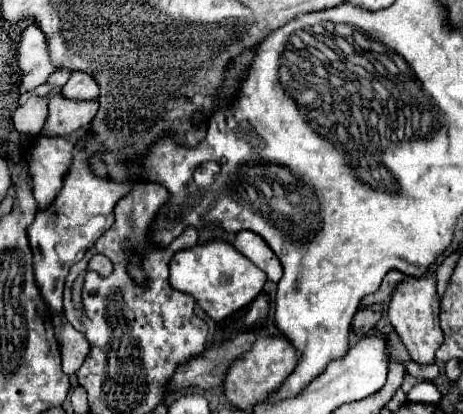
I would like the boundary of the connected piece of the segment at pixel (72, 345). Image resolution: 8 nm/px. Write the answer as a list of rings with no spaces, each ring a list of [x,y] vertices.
[[[54,314],[54,332],[56,332],[56,340],[60,344],[60,354],[62,354],[62,368],[66,374],[76,374],[78,368],[82,366],[84,356],[88,354],[88,340],[84,334],[76,332],[76,328],[72,328],[72,324],[68,324],[66,316]]]

